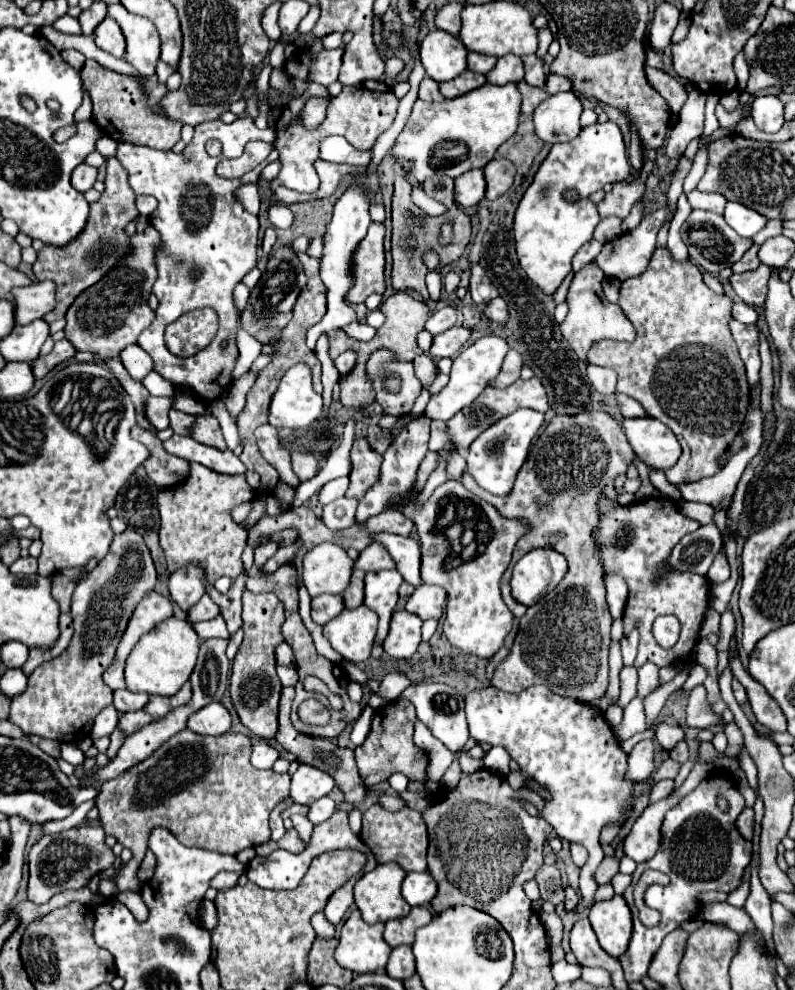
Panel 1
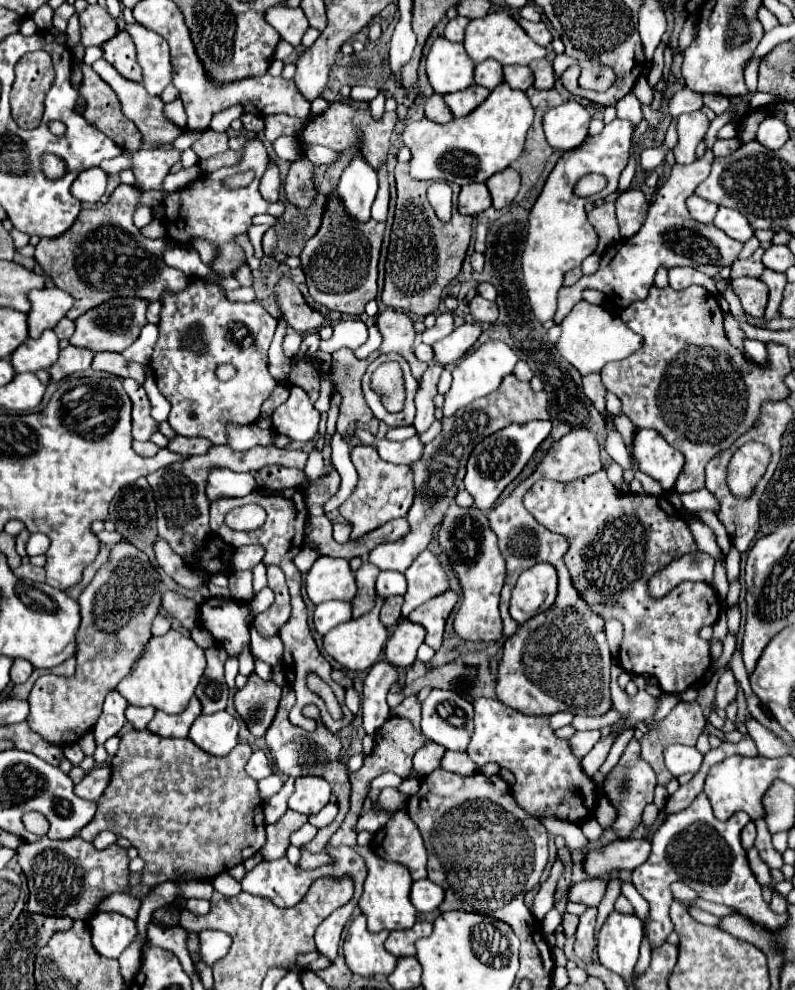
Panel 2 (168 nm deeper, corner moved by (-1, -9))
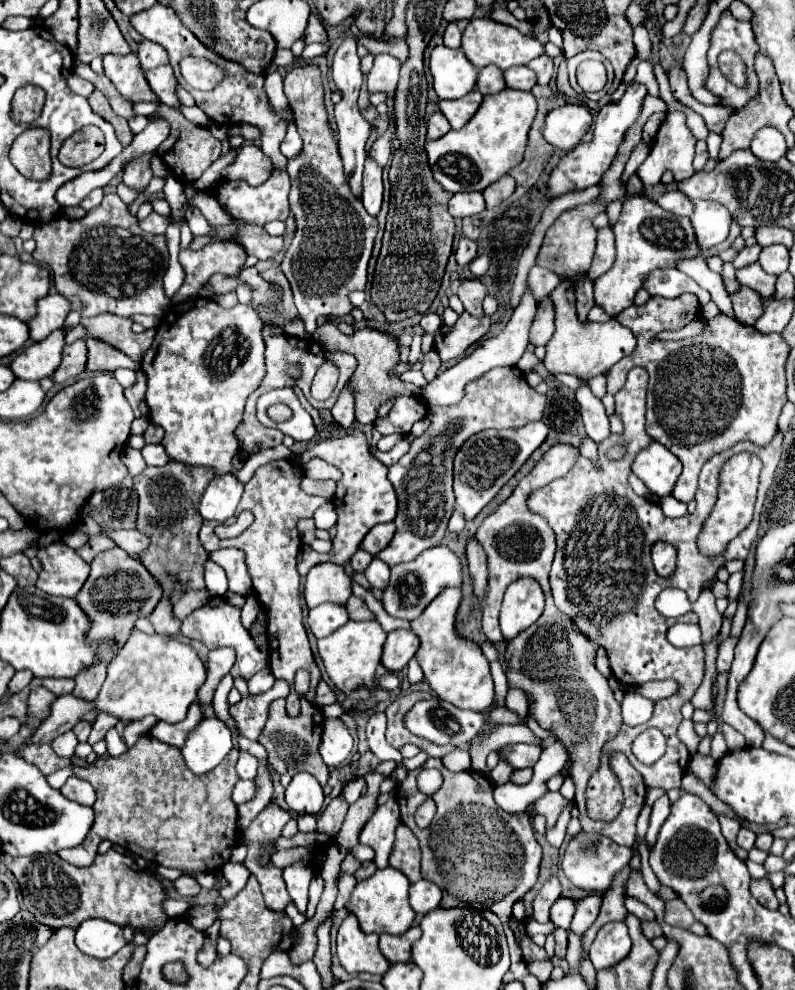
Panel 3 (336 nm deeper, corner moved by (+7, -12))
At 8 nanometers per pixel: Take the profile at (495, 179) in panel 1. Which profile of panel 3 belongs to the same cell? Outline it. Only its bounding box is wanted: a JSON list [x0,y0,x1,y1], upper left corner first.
[483,176,515,208]

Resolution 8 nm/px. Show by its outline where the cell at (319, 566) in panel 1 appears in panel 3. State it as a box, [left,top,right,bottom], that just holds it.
[303,562,351,608]

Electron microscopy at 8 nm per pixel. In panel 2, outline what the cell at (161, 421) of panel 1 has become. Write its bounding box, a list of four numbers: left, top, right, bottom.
[123,379,159,441]

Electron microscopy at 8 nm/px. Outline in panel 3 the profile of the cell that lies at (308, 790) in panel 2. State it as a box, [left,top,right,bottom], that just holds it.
[285,772,323,814]

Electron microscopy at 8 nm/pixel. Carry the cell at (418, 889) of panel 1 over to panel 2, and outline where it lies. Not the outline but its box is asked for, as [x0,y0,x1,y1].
[411,879,445,913]

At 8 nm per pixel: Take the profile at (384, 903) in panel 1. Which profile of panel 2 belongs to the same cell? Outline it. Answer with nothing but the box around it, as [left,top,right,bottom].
[355,845,417,933]

